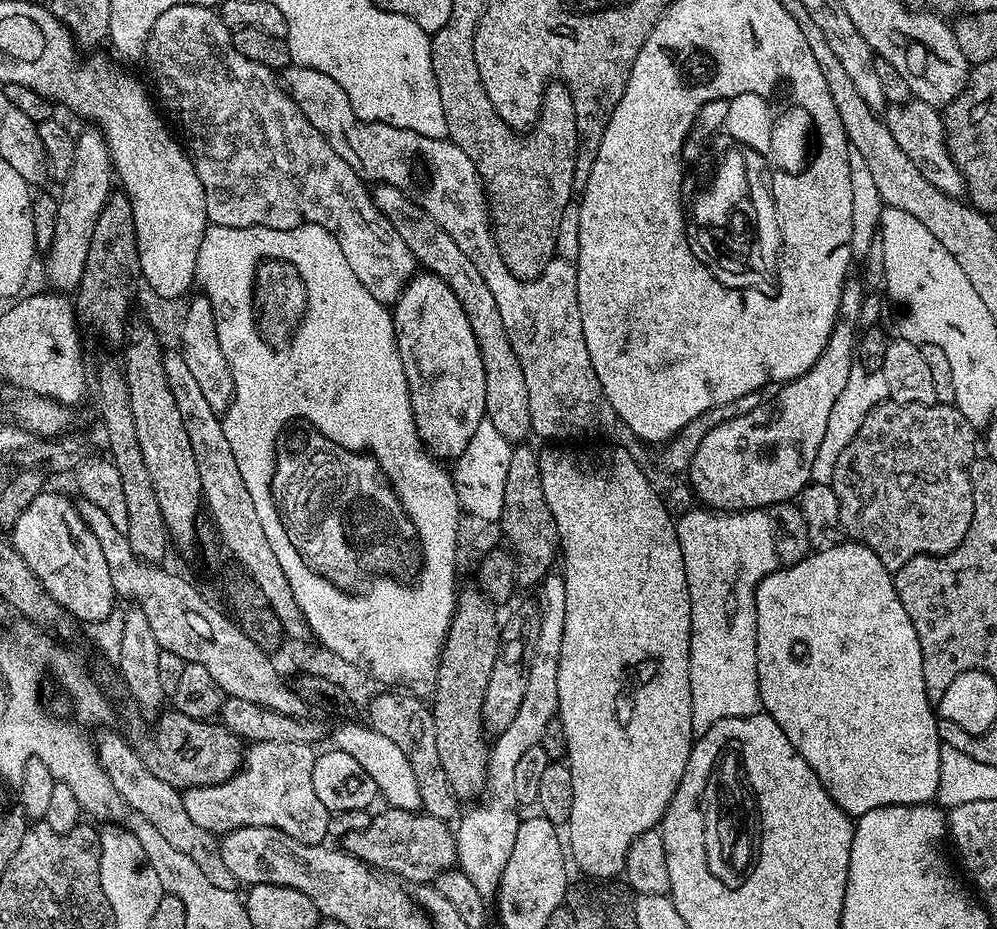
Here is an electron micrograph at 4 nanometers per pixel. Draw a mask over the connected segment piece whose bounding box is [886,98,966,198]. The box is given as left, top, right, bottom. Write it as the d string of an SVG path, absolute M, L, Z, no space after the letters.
M915 98L906 104L888 104L886 108L886 123L894 142L902 149L902 154L918 166L922 178L938 190L953 198L960 198L965 195L964 179L958 170L954 158L948 153L948 138L944 131L944 121L941 113L928 104Z

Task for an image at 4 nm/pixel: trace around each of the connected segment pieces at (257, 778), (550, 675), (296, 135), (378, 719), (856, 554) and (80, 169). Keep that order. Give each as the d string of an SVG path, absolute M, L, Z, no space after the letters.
M262 742L245 751L239 772L221 784L205 788L185 788L182 795L186 814L194 826L213 834L227 834L235 828L262 826L286 834L303 844L323 845L329 839L328 808L314 794L314 762L317 753L312 744L298 742Z
M563 575L544 576L538 584L538 590L540 625L528 667L526 695L522 698L522 706L518 706L518 714L514 714L514 722L498 733L493 739L496 741L491 741L486 795L472 806L477 808L459 817L454 828L456 864L464 871L466 878L474 882L474 890L478 890L486 902L491 901L491 896L493 899L500 891L500 879L506 870L506 862L510 862L514 838L518 838L518 826L522 819L521 813L516 813L518 801L514 794L514 766L518 766L519 759L530 746L540 743L546 722L550 722L558 712L558 662L562 654L562 630L566 626L566 586Z
M182 2L170 10L166 10L166 14L162 14L162 18L158 18L158 22L154 22L145 43L143 55L148 56L148 68L152 71L153 78L156 79L156 88L160 91L165 106L172 108L181 130L184 131L183 139L186 141L187 151L192 157L192 165L198 174L198 182L202 182L202 190L206 194L206 214L209 225L217 224L231 228L262 227L274 230L290 230L303 224L322 226L336 239L338 246L342 246L342 254L346 254L346 263L350 266L350 270L354 270L358 282L362 282L362 286L366 286L366 290L370 290L370 294L379 304L395 305L396 299L404 293L405 284L418 272L418 261L410 250L410 246L406 246L406 242L402 242L402 234L398 234L398 230L394 230L392 223L380 213L378 206L372 200L369 185L362 179L361 173L342 158L338 158L338 154L334 154L334 150L328 145L323 134L314 130L314 126L310 126L310 122L304 117L302 110L298 110L292 97L284 91L277 73L266 66L258 66L246 58L242 58L242 54L238 54L238 50L234 50L232 32L224 25L216 8L194 6L190 2Z
M384 690L381 696L376 696L369 702L367 723L378 734L386 734L386 738L390 738L390 742L394 742L394 746L406 754L410 767L414 770L414 779L418 782L421 809L439 820L455 821L458 816L458 801L446 778L446 770L442 770L442 758L438 758L438 734L434 730L432 709L425 701L424 704L420 701L423 699L419 695L407 695L399 696L396 690Z
M855 542L822 548L813 551L802 562L777 567L756 587L756 669L761 709L782 726L782 734L790 738L790 746L806 758L806 766L818 774L832 801L849 817L859 818L870 810L891 804L927 804L937 799L942 741L936 729L936 713L932 711L932 703L926 694L918 634L914 634L914 622L910 622L910 614L906 614L898 598L893 573L882 566L874 550Z
M99 130L84 132L75 137L73 162L69 166L69 174L62 182L64 188L58 192L58 223L54 225L54 240L46 249L48 261L44 264L44 272L53 284L53 289L68 294L79 289L82 270L86 266L86 254L90 250L90 237L94 234L94 222L102 214L102 206L108 200L109 192L114 188L114 169L110 150Z

